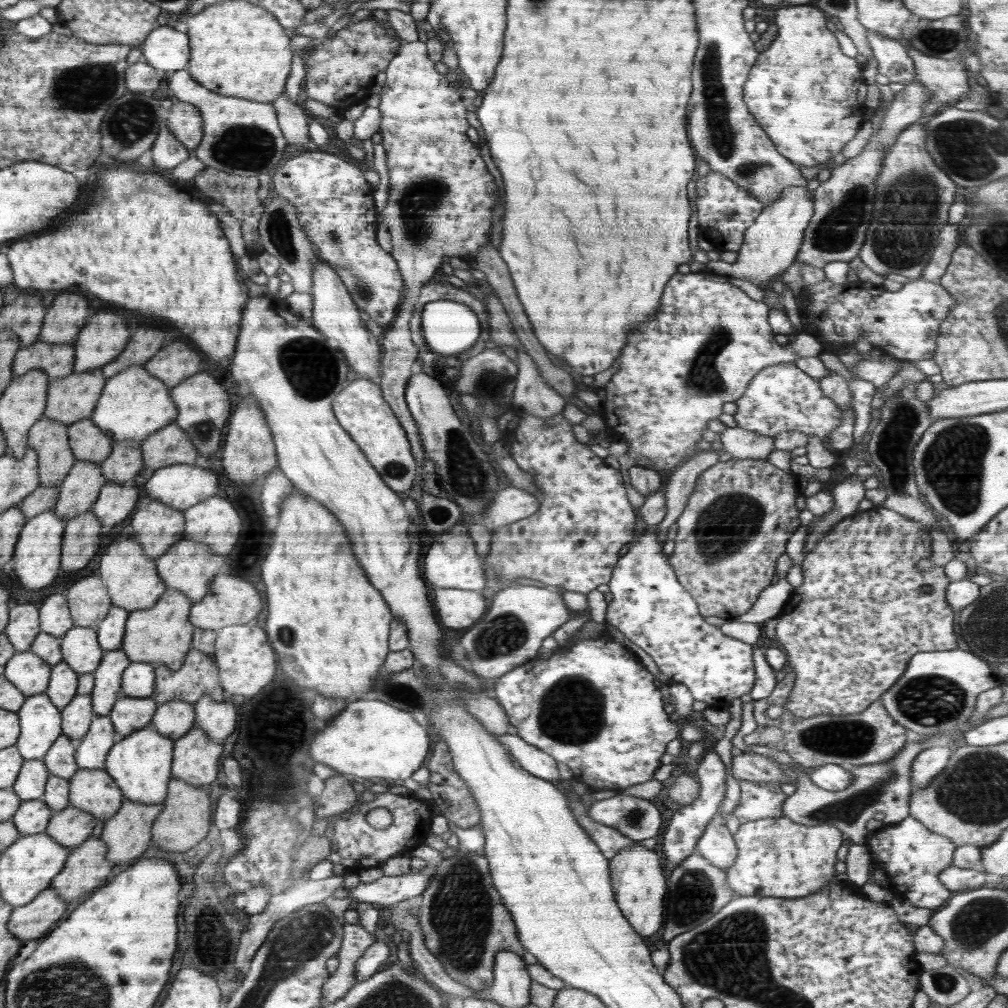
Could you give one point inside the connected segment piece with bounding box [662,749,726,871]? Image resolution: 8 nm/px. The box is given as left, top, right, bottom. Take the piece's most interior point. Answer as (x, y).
(686, 827)

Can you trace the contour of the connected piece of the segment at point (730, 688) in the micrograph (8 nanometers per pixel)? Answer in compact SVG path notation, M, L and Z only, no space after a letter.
M648 525L646 530L636 539L630 542L629 550L626 554L618 559L614 565L612 578L608 582L608 588L612 592L612 601L607 604L605 621L614 626L632 645L638 646L643 652L646 652L654 660L654 663L660 669L660 672L674 684L684 684L691 693L694 701L702 701L708 704L708 707L716 710L724 710L730 706L730 702L735 698L742 698L752 691L755 684L756 671L754 671L753 653L754 648L750 644L745 644L742 640L726 637L716 626L707 624L704 618L698 612L698 606L693 596L678 582L678 578L674 574L674 568L668 564L668 555L662 552L664 542L658 538L656 534L656 525Z

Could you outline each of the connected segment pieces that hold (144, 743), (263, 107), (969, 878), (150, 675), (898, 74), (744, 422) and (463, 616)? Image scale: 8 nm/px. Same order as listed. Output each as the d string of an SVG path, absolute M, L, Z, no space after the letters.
M150 724L114 744L112 750L109 751L105 770L110 773L110 776L113 776L113 779L121 787L125 799L146 804L163 803L171 779L174 741L160 735Z
M186 70L171 72L168 77L171 98L192 103L202 117L203 138L195 149L195 156L209 168L221 172L267 173L271 178L277 172L286 150L286 140L276 118L272 103L222 95L194 81Z
M952 864L940 872L938 878L948 890L965 891L984 885L996 888L999 886L1001 876L977 871L975 868L960 868Z
M148 662L130 664L122 680L120 696L151 697L155 688L155 669Z
M868 29L866 32L873 56L878 61L878 72L888 76L890 82L900 82L904 85L914 82L914 62L900 40Z
M794 363L774 364L758 372L735 403L738 427L770 437L782 431L800 430L807 436L816 435L828 442L830 431L834 431L842 419L834 400L824 396L820 381L802 372Z
M436 589L431 592L433 606L438 620L448 628L468 628L476 620L480 620L488 609L489 600L484 598L486 592L472 592L472 590L460 589Z

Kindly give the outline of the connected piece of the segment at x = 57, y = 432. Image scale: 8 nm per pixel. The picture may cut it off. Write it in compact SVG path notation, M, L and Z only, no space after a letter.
M42 415L29 435L28 448L36 449L40 457L40 484L60 488L76 462L69 444L69 425Z

